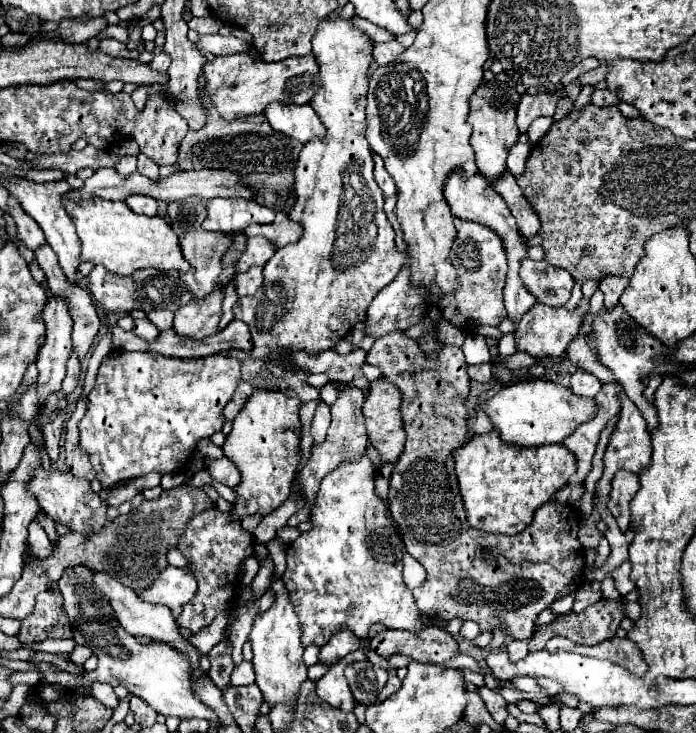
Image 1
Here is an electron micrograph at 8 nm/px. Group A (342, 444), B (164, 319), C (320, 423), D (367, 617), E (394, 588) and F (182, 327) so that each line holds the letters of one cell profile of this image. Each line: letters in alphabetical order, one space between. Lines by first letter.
A
B
C
D E
F

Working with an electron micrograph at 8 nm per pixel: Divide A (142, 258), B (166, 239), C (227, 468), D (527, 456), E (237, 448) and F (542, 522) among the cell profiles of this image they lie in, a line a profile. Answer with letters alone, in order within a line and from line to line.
A B
C
D
E
F

